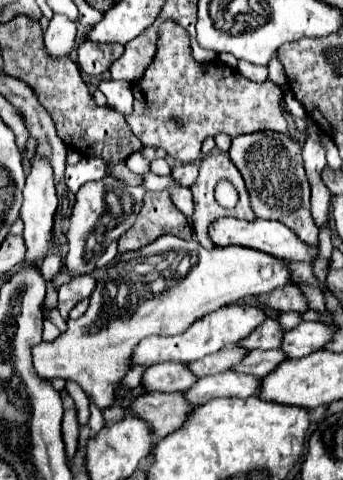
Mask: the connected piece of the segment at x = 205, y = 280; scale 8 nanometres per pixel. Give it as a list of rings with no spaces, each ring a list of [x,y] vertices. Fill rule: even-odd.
[[[162,235],[160,239],[152,241],[146,247],[140,247],[136,251],[120,253],[116,259],[112,259],[106,267],[98,269],[94,273],[96,277],[96,289],[90,297],[88,311],[76,319],[68,321],[68,329],[58,335],[54,341],[42,341],[40,345],[32,347],[32,363],[36,373],[44,377],[62,377],[66,381],[76,381],[80,387],[92,395],[94,403],[100,409],[110,407],[114,389],[118,381],[124,377],[124,373],[130,369],[130,357],[132,347],[136,347],[144,337],[148,335],[178,335],[186,331],[196,319],[224,307],[232,305],[244,297],[258,297],[264,293],[270,293],[274,289],[280,289],[284,285],[290,285],[290,269],[284,259],[278,259],[270,253],[250,249],[250,247],[238,247],[238,245],[226,245],[226,247],[212,247],[206,249],[198,241],[180,239],[174,235]],[[162,277],[166,281],[166,287],[160,293],[154,293],[150,289],[150,283]]]

